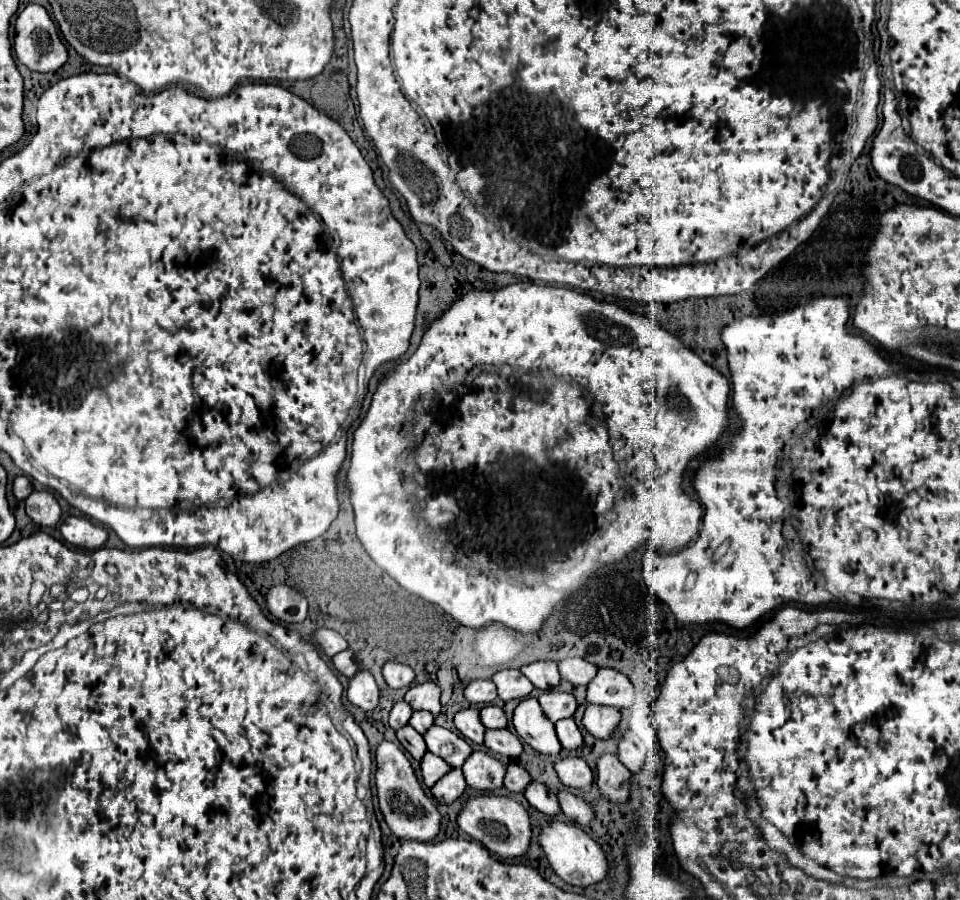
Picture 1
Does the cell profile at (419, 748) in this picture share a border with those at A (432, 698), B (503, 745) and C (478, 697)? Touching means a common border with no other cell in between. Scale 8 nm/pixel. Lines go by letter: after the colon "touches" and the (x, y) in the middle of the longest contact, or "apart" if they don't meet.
A: apart
B: apart
C: apart

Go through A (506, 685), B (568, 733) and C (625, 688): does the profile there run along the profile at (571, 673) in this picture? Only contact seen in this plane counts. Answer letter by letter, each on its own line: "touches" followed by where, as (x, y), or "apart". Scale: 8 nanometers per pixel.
A: apart
B: apart
C: touches (593, 677)

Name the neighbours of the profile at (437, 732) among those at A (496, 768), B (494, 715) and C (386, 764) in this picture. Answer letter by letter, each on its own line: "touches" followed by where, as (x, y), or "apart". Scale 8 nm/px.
A: touches (466, 759)
B: apart
C: apart

